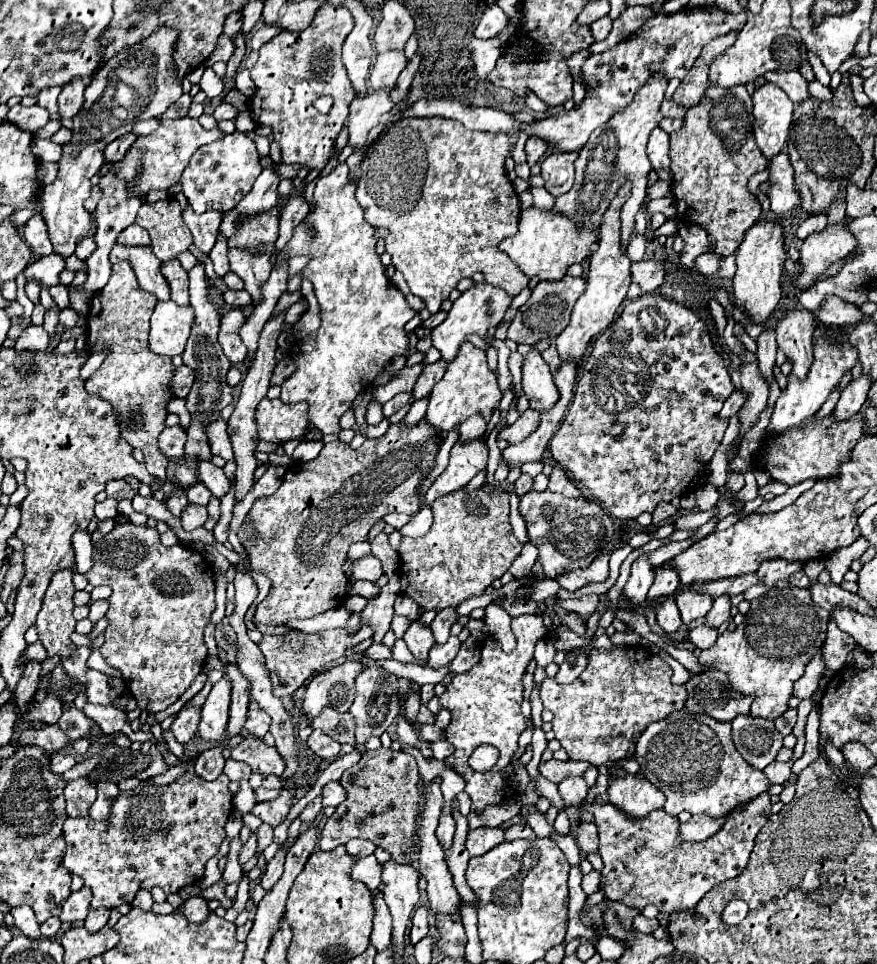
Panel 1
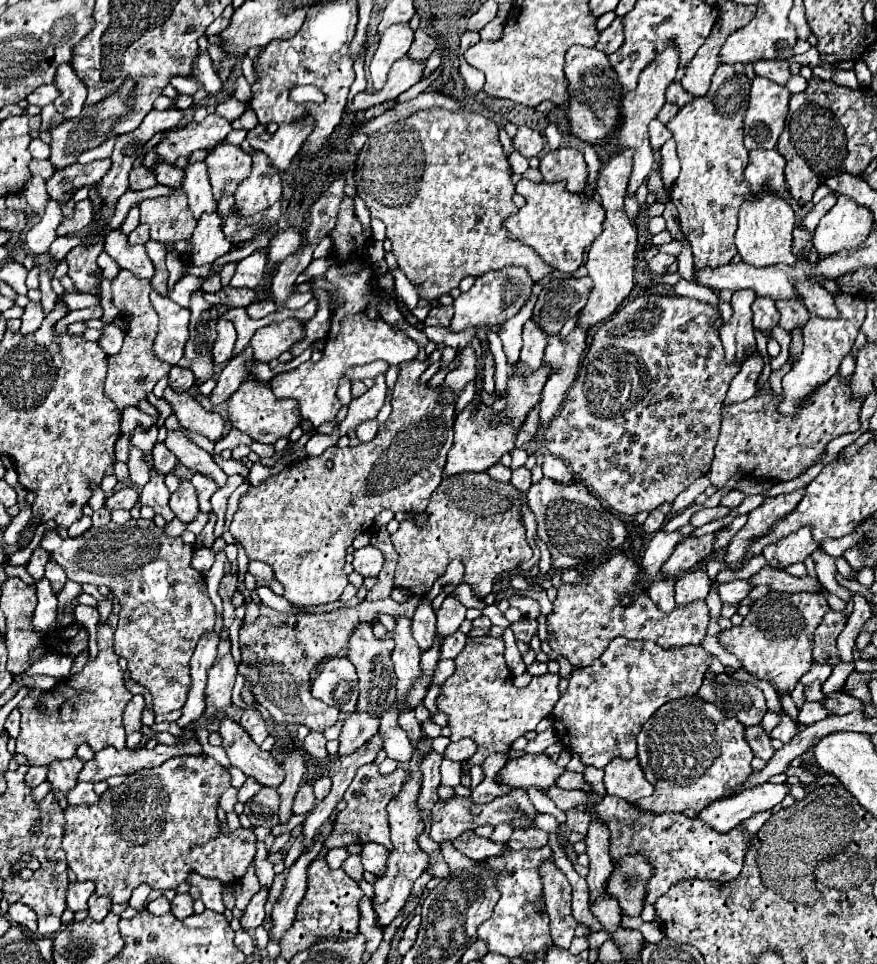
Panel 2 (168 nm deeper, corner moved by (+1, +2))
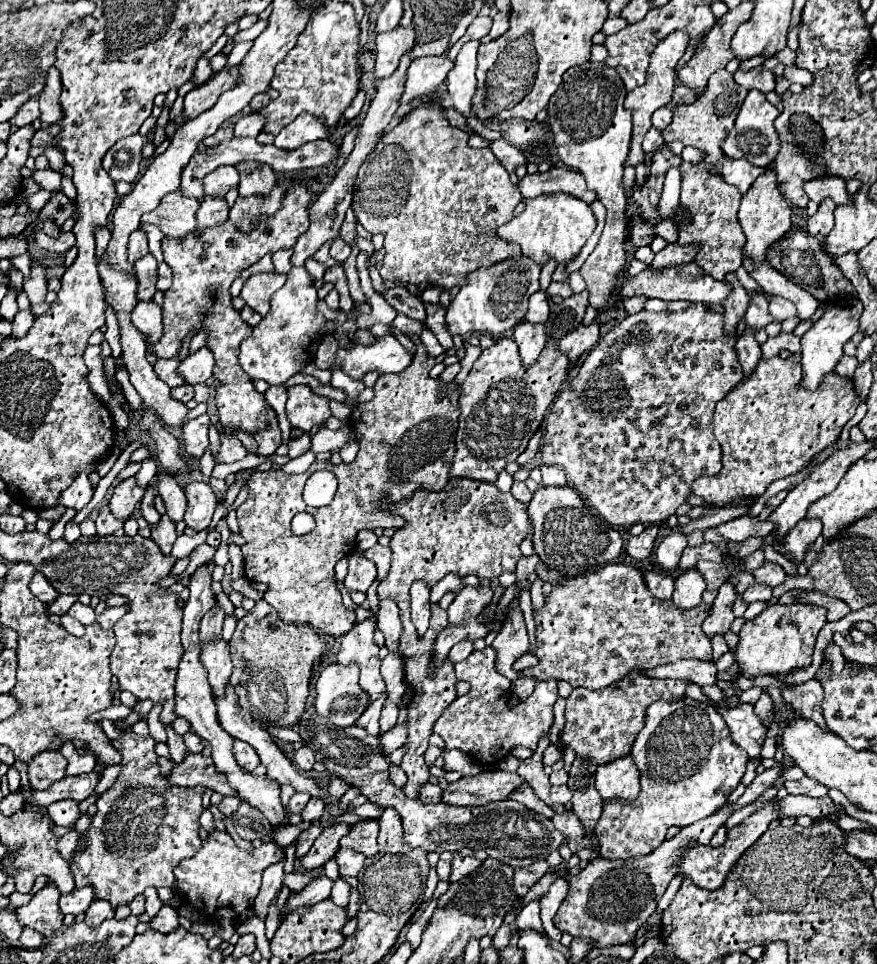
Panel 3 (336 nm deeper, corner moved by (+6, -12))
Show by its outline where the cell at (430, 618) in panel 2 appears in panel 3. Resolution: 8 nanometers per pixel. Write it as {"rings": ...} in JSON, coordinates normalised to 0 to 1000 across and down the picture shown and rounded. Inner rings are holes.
{"rings":[[[473,604],[469,608],[469,643],[475,651],[475,658],[485,658],[489,651],[491,629],[489,629],[489,608],[485,604]]]}

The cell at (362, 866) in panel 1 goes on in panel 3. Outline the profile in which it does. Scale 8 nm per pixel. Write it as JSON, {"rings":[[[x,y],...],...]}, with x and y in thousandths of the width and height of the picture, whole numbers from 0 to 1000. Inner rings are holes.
{"rings":[[[387,909],[382,915],[380,915],[380,925],[377,925],[377,934],[384,936],[384,940],[396,940],[396,934],[398,934],[398,917],[391,913],[391,909]]]}

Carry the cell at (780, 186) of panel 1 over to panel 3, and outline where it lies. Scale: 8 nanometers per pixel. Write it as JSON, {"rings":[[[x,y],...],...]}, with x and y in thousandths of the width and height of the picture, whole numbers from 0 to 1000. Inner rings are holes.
{"rings":[[[822,166],[820,170],[813,172],[813,178],[822,180],[827,185],[827,189],[840,193],[840,197],[845,201],[849,201],[854,197],[854,193],[863,187],[863,183],[868,183],[872,178],[872,174],[863,174],[849,166]]]}

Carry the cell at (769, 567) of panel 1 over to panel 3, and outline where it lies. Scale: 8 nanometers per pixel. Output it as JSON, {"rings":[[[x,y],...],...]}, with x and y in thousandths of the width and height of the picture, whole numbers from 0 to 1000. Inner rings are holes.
{"rings":[[[911,539],[909,546],[895,556],[895,560],[891,562],[891,568],[900,575],[900,579],[906,585],[913,585],[918,571],[922,564],[927,564],[932,560],[932,556],[936,554],[936,541],[932,539]]]}

